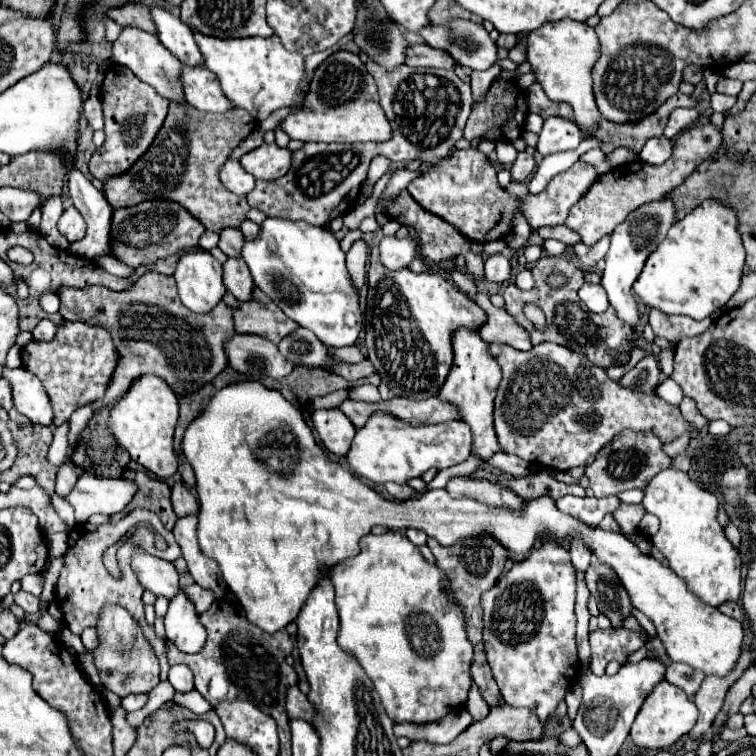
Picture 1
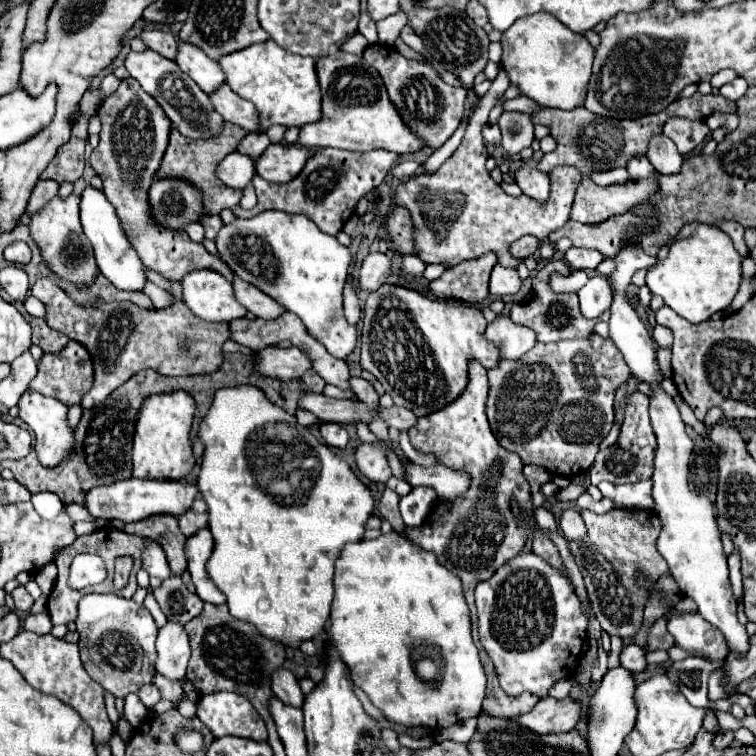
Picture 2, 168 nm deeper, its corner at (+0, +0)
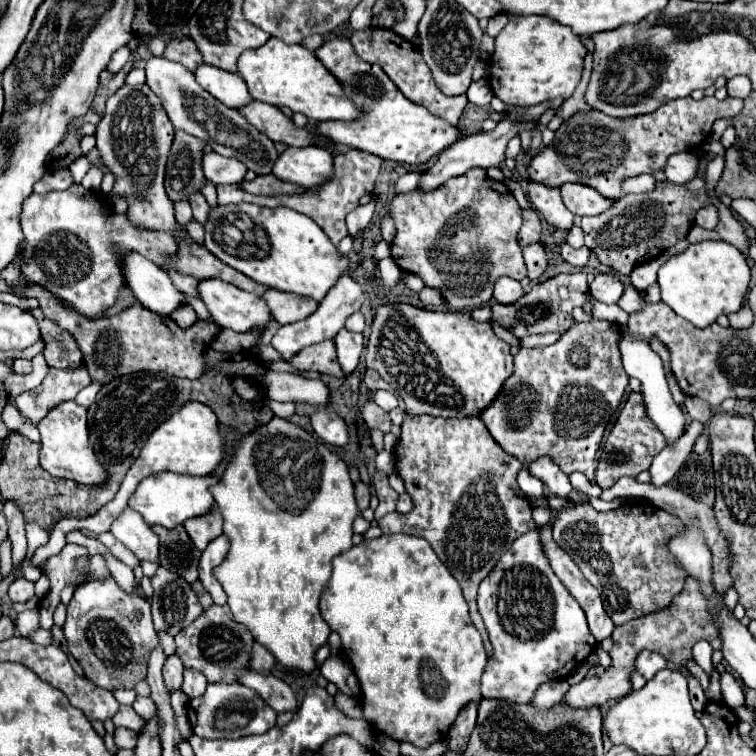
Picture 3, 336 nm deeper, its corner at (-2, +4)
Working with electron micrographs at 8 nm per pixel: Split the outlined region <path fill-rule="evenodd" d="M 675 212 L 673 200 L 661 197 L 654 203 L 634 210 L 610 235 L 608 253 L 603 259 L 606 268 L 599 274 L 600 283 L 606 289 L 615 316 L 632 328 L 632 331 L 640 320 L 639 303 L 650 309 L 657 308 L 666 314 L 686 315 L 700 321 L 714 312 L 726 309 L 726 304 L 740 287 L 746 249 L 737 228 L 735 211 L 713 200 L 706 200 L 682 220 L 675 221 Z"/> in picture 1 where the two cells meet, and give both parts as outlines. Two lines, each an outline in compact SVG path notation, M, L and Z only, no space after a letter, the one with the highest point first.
M661 197L654 203L645 204L634 210L610 235L608 253L603 259L606 262L606 268L599 274L600 283L606 289L608 301L610 307L615 310L615 316L627 327L632 328L632 331L638 326L638 320L640 320L639 301L633 293L634 282L640 276L646 260L657 251L658 244L665 240L668 230L675 224L675 212L673 200L669 197Z
M706 200L671 226L665 240L658 244L657 251L646 260L640 276L634 282L633 293L637 301L647 308L657 308L666 314L686 315L700 321L726 309L726 304L740 287L745 256L746 249L737 228L735 211L713 200Z

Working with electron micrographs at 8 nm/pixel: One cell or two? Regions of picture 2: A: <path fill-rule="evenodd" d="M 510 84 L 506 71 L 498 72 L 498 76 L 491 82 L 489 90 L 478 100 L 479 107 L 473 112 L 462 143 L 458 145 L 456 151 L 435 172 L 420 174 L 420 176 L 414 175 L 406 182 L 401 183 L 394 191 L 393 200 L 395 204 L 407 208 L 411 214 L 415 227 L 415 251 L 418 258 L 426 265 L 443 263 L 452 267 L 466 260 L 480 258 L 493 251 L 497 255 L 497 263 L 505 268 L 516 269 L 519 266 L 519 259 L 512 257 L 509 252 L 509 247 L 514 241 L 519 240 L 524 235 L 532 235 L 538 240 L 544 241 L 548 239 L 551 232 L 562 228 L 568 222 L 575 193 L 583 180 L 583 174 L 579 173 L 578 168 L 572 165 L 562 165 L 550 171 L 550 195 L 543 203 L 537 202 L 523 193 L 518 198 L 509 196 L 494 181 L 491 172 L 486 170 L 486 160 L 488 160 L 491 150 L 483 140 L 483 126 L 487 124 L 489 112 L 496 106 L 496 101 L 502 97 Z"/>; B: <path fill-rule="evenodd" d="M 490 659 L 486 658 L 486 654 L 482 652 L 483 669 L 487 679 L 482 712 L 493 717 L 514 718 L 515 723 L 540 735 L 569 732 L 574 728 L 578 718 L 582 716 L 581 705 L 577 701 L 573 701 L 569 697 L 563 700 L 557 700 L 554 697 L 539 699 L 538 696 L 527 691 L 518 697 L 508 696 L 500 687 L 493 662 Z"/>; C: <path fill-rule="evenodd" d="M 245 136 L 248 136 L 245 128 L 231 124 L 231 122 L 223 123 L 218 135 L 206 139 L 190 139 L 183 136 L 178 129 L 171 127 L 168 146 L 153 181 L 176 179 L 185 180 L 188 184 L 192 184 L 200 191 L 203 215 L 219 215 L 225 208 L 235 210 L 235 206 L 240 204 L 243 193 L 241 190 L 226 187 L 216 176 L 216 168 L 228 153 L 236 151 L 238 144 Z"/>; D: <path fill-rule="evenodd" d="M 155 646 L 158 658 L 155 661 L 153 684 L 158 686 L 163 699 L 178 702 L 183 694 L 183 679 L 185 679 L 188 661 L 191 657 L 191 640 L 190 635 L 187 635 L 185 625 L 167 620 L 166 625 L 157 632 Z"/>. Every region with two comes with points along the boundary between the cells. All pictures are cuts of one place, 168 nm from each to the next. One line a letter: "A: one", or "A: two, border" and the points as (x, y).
A: one
B: two, border (539, 699), (528, 711), (517, 714), (514, 718)
C: one
D: two, border (155, 671), (159, 671), (168, 678), (182, 680)

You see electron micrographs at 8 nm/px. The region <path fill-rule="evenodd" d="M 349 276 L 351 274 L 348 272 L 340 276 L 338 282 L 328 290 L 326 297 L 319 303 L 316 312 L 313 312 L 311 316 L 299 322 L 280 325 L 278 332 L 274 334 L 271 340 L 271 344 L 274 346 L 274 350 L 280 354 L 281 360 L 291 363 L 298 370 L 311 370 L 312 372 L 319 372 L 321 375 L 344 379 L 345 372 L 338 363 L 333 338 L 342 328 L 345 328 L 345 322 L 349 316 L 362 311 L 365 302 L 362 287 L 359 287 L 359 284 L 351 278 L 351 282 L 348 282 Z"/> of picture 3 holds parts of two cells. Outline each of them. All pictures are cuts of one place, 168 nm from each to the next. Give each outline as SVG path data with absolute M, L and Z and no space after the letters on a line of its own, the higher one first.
M348 272L340 276L338 282L328 290L326 297L319 303L316 312L313 312L311 316L299 322L280 325L278 332L274 334L271 340L271 344L274 346L274 350L280 354L281 360L291 363L294 356L303 351L304 348L326 340L333 340L338 332L345 328L347 318L358 311L362 311L365 302L362 287L359 287L359 284L351 278L351 282L348 282L349 276L351 274Z
M326 340L319 344L312 344L300 351L291 361L294 368L312 372L319 372L337 379L344 379L345 372L338 363L336 346L333 340Z

